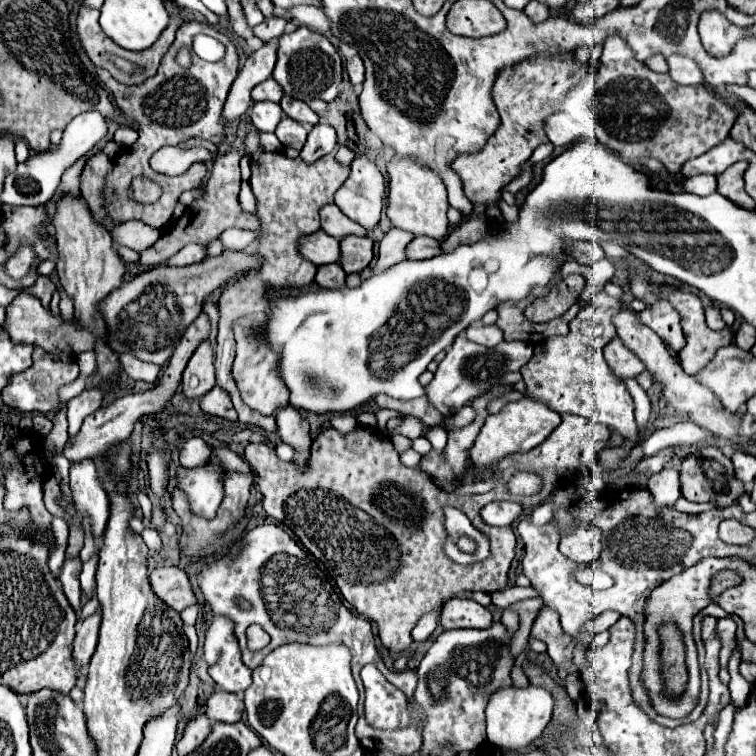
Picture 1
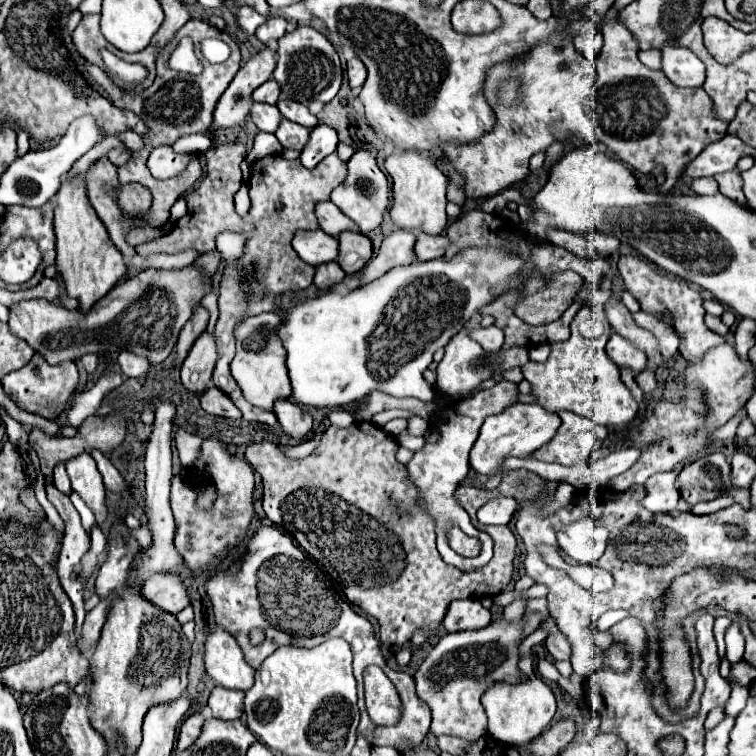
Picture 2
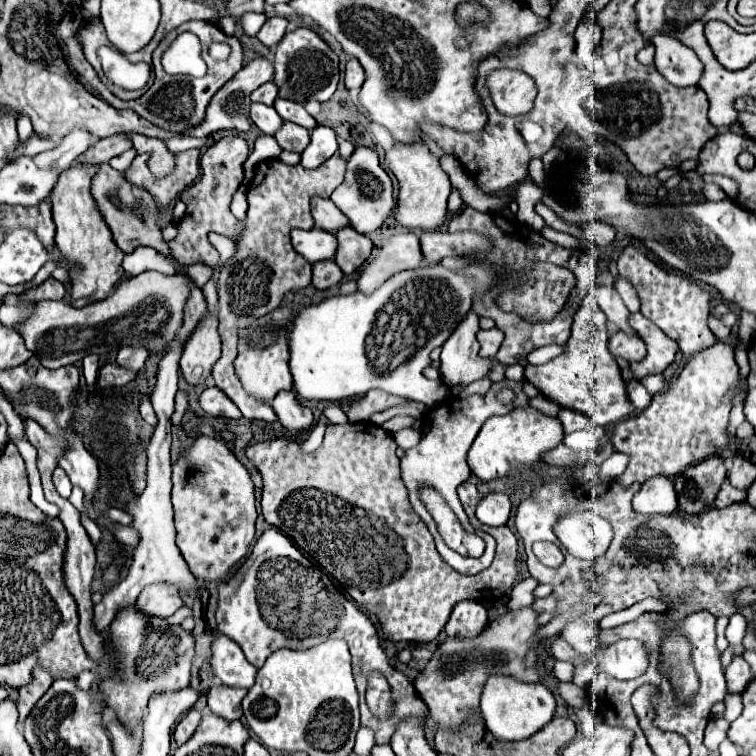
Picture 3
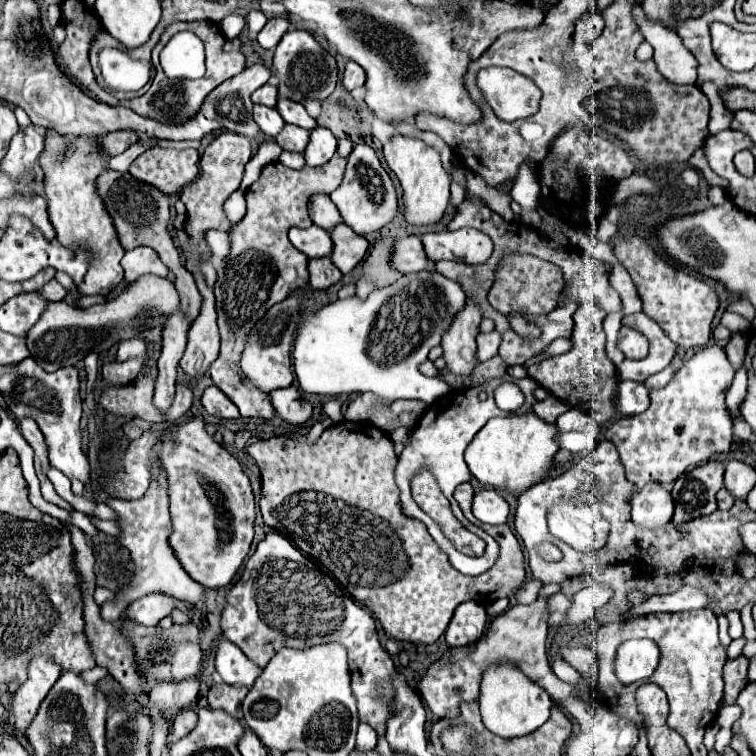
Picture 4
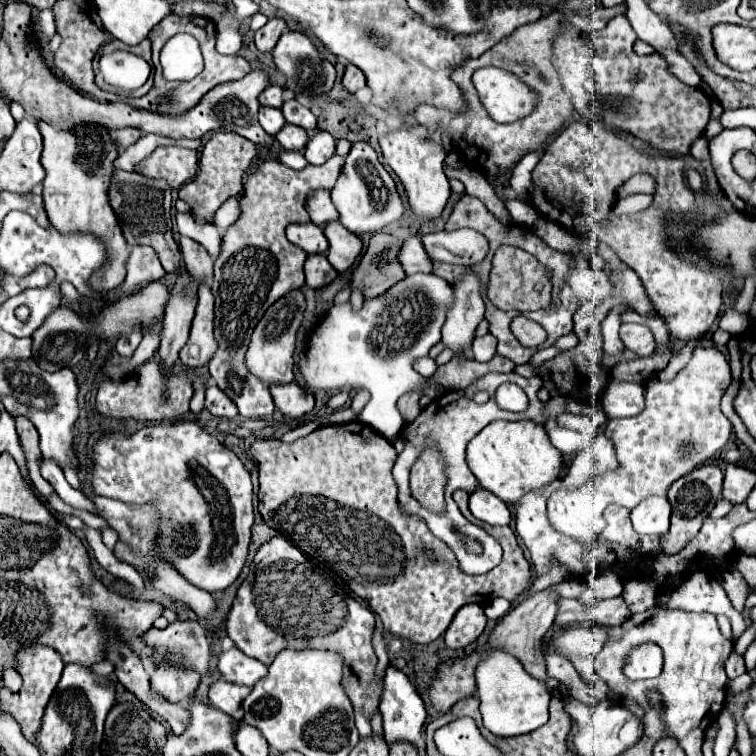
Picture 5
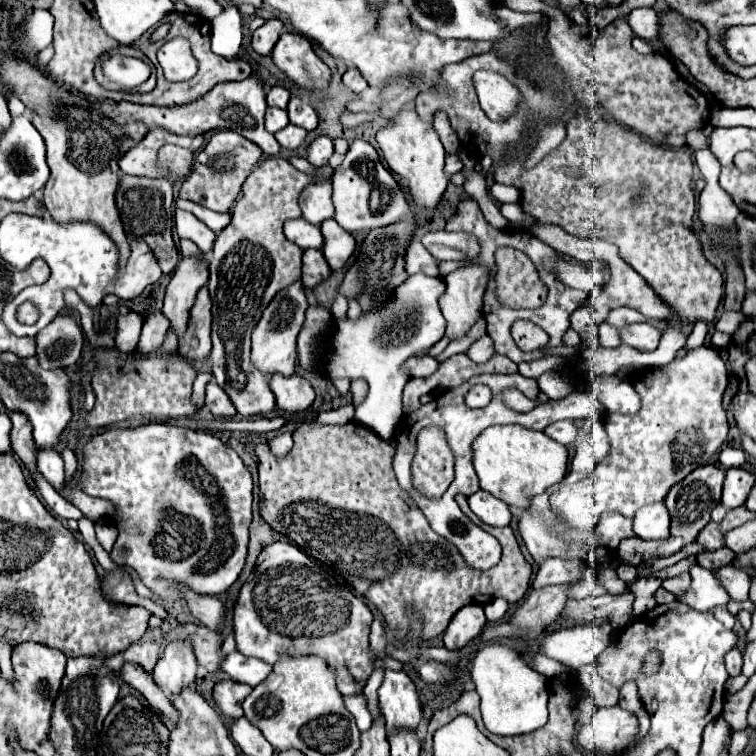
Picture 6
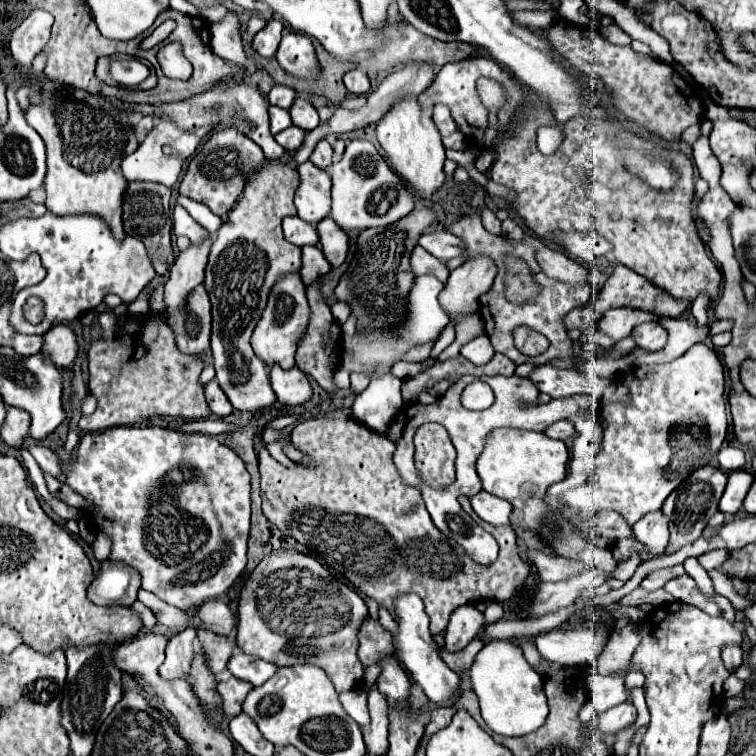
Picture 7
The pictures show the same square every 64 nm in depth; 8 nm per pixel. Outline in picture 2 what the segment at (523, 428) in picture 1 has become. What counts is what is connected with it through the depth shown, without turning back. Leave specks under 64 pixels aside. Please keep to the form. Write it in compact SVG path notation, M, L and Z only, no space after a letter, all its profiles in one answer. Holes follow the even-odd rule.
M514 404L506 412L488 416L486 422L480 428L480 436L470 450L470 466L484 476L492 476L502 470L502 464L506 458L516 456L516 458L530 458L538 448L548 444L560 428L560 418L558 414L552 414L544 410L538 404Z

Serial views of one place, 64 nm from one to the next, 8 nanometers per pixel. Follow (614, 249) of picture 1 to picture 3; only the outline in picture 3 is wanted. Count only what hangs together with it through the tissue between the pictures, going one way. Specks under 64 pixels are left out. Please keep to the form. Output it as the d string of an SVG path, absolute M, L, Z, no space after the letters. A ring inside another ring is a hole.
M590 222L582 226L586 240L590 240L596 248L604 248L608 244L614 244L616 240L616 228L604 222Z

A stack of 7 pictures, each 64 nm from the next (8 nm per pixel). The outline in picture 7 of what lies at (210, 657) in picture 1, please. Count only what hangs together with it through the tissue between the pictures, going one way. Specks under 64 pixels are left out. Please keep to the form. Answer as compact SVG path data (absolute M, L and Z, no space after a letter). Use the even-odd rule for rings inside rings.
M234 654L228 662L228 670L240 678L250 682L252 686L262 686L266 680L270 680L270 676L276 674L278 666L276 664L268 664L266 660L260 660L256 656L248 656L248 654Z

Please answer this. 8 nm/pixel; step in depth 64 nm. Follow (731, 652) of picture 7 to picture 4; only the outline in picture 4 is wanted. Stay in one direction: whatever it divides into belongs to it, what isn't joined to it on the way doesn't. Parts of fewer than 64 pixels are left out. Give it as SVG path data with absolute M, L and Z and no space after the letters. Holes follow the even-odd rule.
M738 656L734 660L728 660L724 666L724 700L721 706L734 704L740 690L744 688L744 680L746 680L746 672L748 672L748 660L744 656Z

